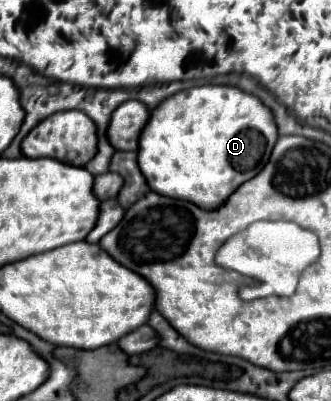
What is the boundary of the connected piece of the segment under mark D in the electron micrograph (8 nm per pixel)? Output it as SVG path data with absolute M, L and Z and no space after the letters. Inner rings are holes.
M203 85L175 93L173 97L161 101L159 107L151 109L149 121L139 135L137 157L139 169L143 177L147 177L151 191L165 197L191 201L201 209L217 209L241 183L251 179L269 161L275 141L277 127L273 115L257 97L237 87Z

